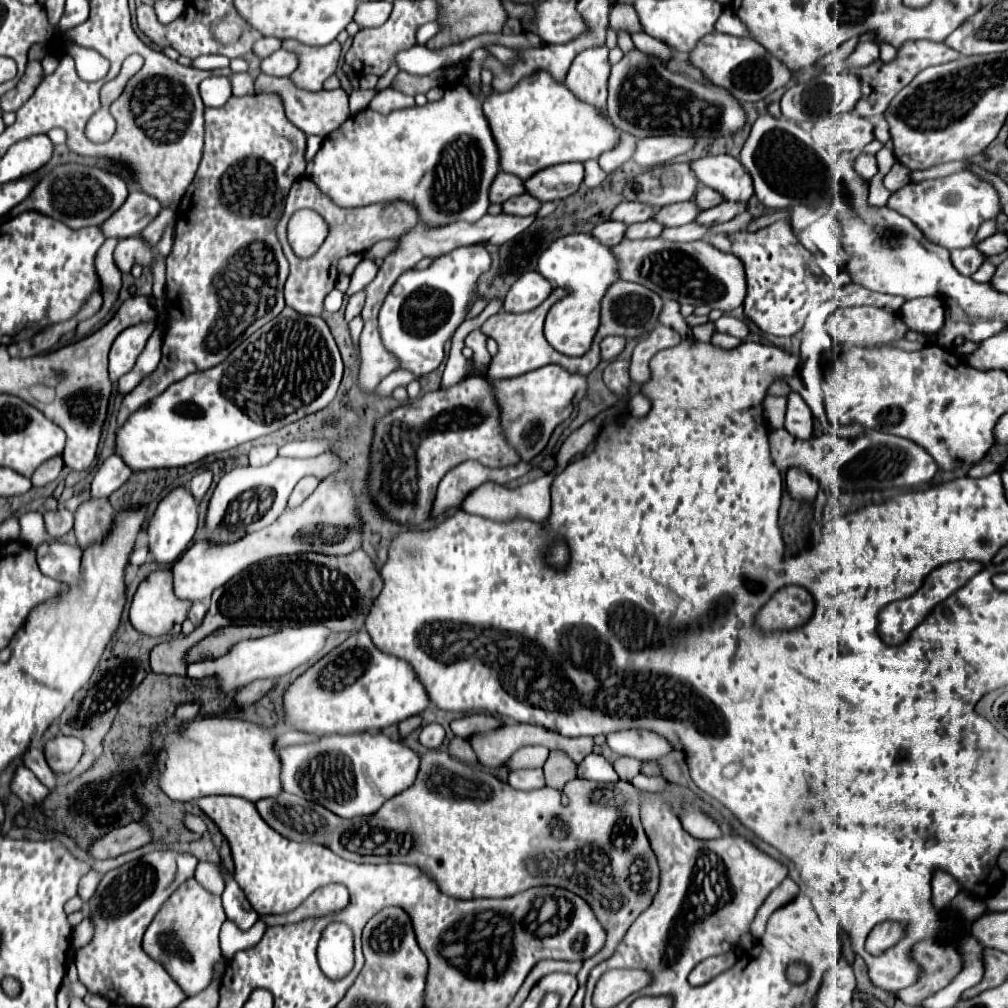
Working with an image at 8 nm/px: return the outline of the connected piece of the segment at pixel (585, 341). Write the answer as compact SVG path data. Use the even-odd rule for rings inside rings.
M568 234L554 240L542 252L538 272L550 280L554 288L568 288L570 292L548 312L544 324L546 340L566 356L586 354L600 324L600 300L608 286L618 280L618 262L612 256L612 250L590 234Z

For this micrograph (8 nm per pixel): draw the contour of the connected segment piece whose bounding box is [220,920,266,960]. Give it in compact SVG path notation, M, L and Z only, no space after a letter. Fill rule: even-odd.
M226 920L220 932L220 944L222 944L224 958L230 960L236 952L252 948L262 938L264 930L266 930L264 922L256 922L256 926L252 926L250 930L240 930L232 920Z

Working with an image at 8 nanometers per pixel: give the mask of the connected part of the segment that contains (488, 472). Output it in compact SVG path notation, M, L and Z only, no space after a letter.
M466 460L466 462L458 464L456 468L452 468L442 478L442 482L438 486L436 500L434 500L432 518L438 518L440 514L444 514L450 508L460 508L464 498L482 484L486 484L486 482L508 484L508 482L520 478L522 474L526 474L528 470L530 470L528 462L518 462L512 468L492 470L492 468L484 468L480 462Z

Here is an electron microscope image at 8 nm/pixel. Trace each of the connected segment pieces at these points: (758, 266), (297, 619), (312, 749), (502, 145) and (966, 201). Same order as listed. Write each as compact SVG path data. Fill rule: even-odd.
M782 220L756 232L718 234L710 238L710 244L722 252L734 254L746 268L748 294L744 300L744 314L762 332L772 336L794 336L808 316L808 312L834 296L836 286L816 266L814 256L796 240L790 222Z
M354 550L348 556L302 552L266 558L248 566L224 586L214 590L208 614L192 634L180 634L168 642L158 644L150 654L152 672L186 676L184 652L214 630L228 624L268 624L274 628L322 624L332 632L356 632L364 626L370 606L380 590L382 578L364 550Z
M382 732L324 736L318 742L286 746L278 754L282 790L326 806L342 818L376 812L386 800L412 786L418 772L418 754L406 744L390 740Z
M546 72L524 78L510 92L490 94L484 100L484 116L498 148L500 170L522 180L528 180L554 164L598 158L618 142L618 132L608 124L604 114L598 114L590 104L576 100L568 88L554 82Z
M968 170L954 172L946 178L910 182L904 188L896 190L888 198L886 206L896 210L898 214L910 218L922 230L926 240L930 240L932 244L938 244L946 250L972 246L978 226L984 220L994 218L1000 212L998 192L994 190L994 186L982 182L978 176L974 176Z

